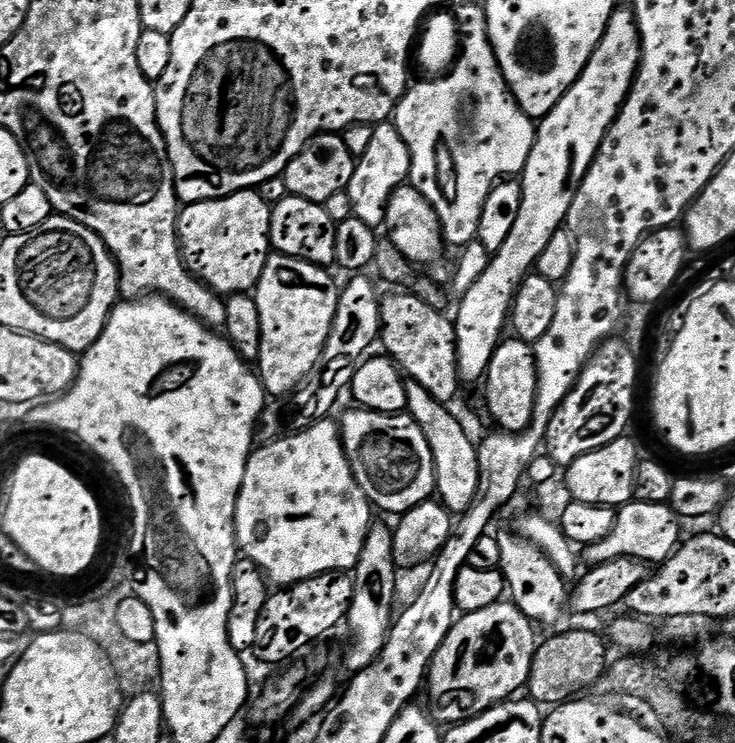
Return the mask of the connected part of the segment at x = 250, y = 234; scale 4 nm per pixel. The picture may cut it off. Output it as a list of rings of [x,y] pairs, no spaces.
[[[256,190],[181,207],[176,217],[176,238],[189,272],[221,297],[251,293],[270,255],[271,217],[270,205]]]

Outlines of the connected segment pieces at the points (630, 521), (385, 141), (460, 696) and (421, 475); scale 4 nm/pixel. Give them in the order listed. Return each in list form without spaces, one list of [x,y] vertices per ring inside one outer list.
[[[633,499],[616,513],[616,525],[602,542],[594,542],[583,549],[589,565],[605,564],[618,558],[646,560],[649,565],[660,566],[672,559],[681,547],[680,524],[676,511],[668,504],[651,504]]]
[[[387,120],[383,124],[375,125],[373,129],[372,140],[366,152],[357,159],[354,175],[345,192],[350,198],[353,217],[377,229],[384,225],[389,198],[397,188],[407,183],[411,175],[412,156],[406,142],[398,134],[395,123]]]
[[[511,602],[463,613],[438,646],[426,677],[430,715],[437,725],[465,724],[496,704],[513,699],[531,677],[537,629]]]
[[[357,407],[356,412],[348,412],[344,421],[339,421],[340,438],[344,442],[344,453],[352,467],[354,478],[358,486],[366,494],[369,504],[380,508],[384,512],[403,514],[414,506],[423,504],[425,500],[433,499],[436,491],[436,471],[434,458],[430,454],[430,446],[426,442],[426,434],[416,425],[415,420],[407,414],[382,414],[381,412],[367,412]]]

